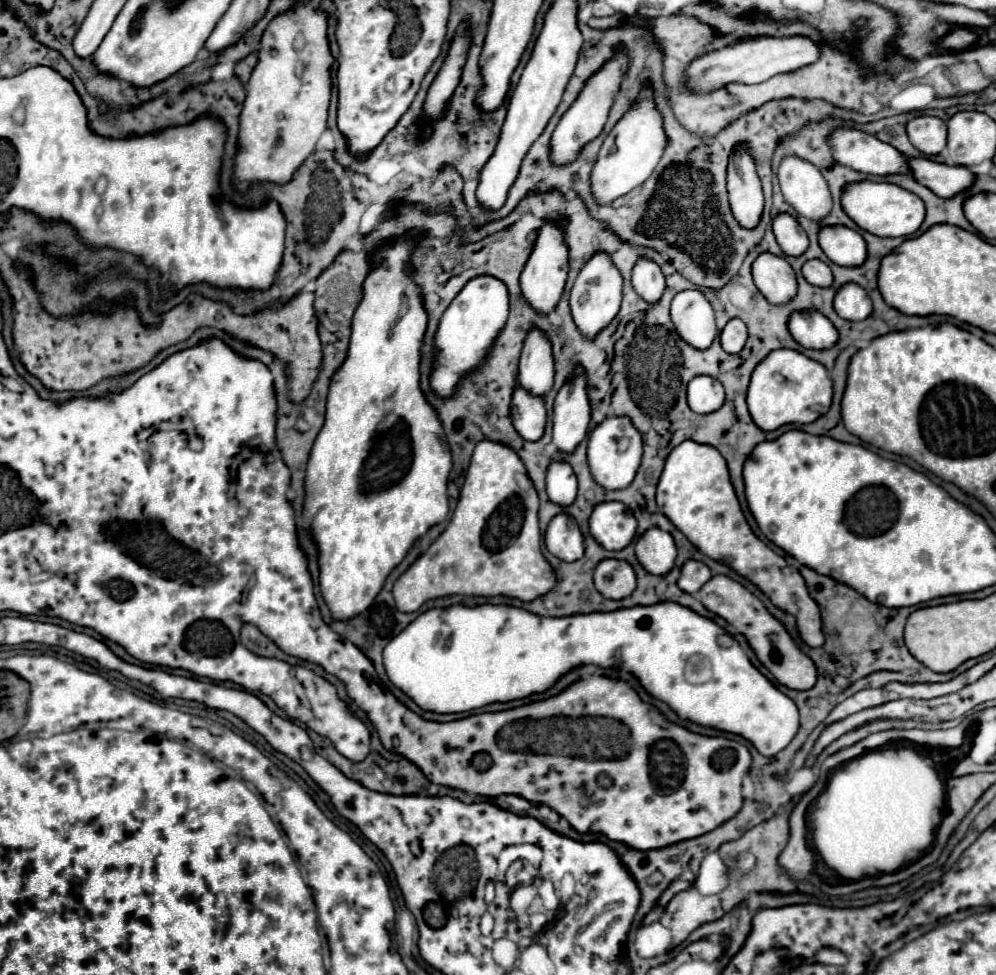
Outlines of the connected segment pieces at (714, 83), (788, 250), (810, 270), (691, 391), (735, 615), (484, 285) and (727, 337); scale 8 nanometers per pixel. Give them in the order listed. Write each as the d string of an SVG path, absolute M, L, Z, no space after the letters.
M793 35L793 37L757 37L749 41L739 41L737 45L723 47L717 51L709 51L703 57L695 59L689 69L689 87L697 91L713 91L719 89L731 81L739 83L761 83L777 73L795 71L799 67L805 67L809 63L815 63L821 57L821 45L811 41L805 35Z
M779 213L773 219L773 233L785 255L801 255L809 247L807 233L789 213Z
M819 259L805 261L805 265L803 265L803 277L811 285L817 285L817 287L829 287L833 283L831 269L823 261L819 261Z
M697 375L687 387L687 401L695 413L713 413L725 401L723 385L709 375Z
M715 575L699 589L697 597L709 611L723 617L727 623L731 623L739 633L743 633L747 637L757 659L773 673L773 677L781 685L785 685L789 689L799 689L799 691L811 689L815 685L815 681L817 681L815 663L797 647L797 643L787 633L787 629L781 625L781 621L777 621L765 609L765 605L751 591L747 591L741 583L737 583L725 575Z
M479 275L467 281L467 285L459 291L459 295L451 301L447 311L439 321L439 329L435 335L437 357L431 373L431 387L441 395L449 397L455 391L459 377L475 369L485 361L487 349L493 339L503 329L509 315L509 289L507 285L493 275Z
M731 319L721 331L721 347L727 353L739 353L747 341L747 327L741 319Z

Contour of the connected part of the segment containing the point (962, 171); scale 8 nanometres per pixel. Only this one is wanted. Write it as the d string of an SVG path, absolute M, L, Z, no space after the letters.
M909 157L907 159L909 175L931 189L939 197L953 197L959 191L965 191L971 187L971 181L975 181L975 175L967 167L949 167L945 163L931 161L927 157Z

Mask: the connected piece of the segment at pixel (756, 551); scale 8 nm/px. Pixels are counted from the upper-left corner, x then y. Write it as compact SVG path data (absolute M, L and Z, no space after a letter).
M687 439L669 453L657 485L657 505L659 511L667 515L701 553L729 565L739 575L753 581L773 601L773 605L795 615L799 635L809 647L823 645L825 639L821 631L819 605L811 599L801 573L797 569L793 571L783 557L773 553L751 531L729 481L727 463L713 445Z

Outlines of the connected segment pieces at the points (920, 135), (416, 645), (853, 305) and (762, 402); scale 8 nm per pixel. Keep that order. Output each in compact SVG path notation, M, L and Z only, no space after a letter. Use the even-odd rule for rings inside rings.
M921 115L907 123L907 135L923 155L937 155L945 147L947 127L939 117Z
M655 603L655 605L637 605L637 607L627 607L627 609L617 609L617 611L609 611L609 613L577 613L577 615L569 615L569 617L541 617L541 615L535 615L535 613L529 613L525 609L519 609L519 607L511 607L511 605L477 605L477 607L465 607L465 605L453 605L453 607L447 607L447 609L429 609L425 613L421 613L413 623L409 623L397 637L393 637L389 641L389 645L383 649L383 663L385 663L385 671L387 671L387 677L391 679L391 683L395 687L399 687L403 693L407 693L421 709L427 709L427 711L435 711L435 713L463 713L463 711L471 711L471 709L479 709L483 705L489 705L489 703L495 703L495 701L513 701L513 699L523 699L531 693L543 693L547 691L563 673L567 673L569 669L577 667L577 665L615 665L617 663L617 655L621 657L619 663L623 663L623 669L625 671L631 671L639 681L641 685L647 689L647 693L655 699L661 699L665 701L681 719L687 719L687 721L693 721L693 723L699 723L699 725L705 725L705 727L713 727L713 729L719 729L719 731L727 731L727 733L735 733L735 735L741 735L745 737L747 741L751 741L755 745L755 749L761 753L761 755L777 755L781 749L785 749L791 739L795 737L797 729L799 729L799 711L797 711L797 705L787 697L783 695L775 685L771 685L771 681L759 671L755 669L755 665L749 661L747 653L743 649L725 649L717 643L717 637L723 635L725 631L711 619L707 617L701 617L697 615L693 609L689 607L683 607L679 603ZM691 655L705 655L711 663L713 663L713 679L707 681L707 683L701 683L701 685L691 685L683 679L683 669L685 669L685 663Z
M855 283L843 285L835 295L835 311L847 321L861 321L871 315L873 305L867 291Z
M775 349L755 367L751 375L747 407L753 421L763 431L773 431L787 423L811 423L829 411L831 389L829 371L821 363L793 349Z

